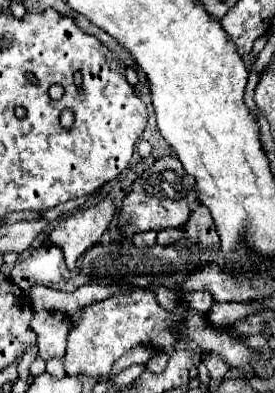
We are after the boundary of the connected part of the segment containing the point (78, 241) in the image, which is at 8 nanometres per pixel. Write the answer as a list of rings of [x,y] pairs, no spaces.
[[[103,200],[87,208],[85,212],[71,214],[49,232],[49,244],[59,246],[63,250],[69,270],[75,268],[79,256],[83,256],[91,246],[101,242],[101,236],[107,230],[113,214],[113,202]]]

